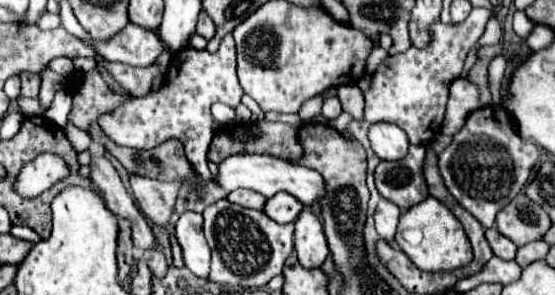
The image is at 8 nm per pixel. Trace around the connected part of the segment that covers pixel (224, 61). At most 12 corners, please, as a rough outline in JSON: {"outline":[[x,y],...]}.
{"outline":[[190,46],[162,88],[98,118],[120,146],[178,138],[210,184],[210,106],[236,108],[236,48]]}

